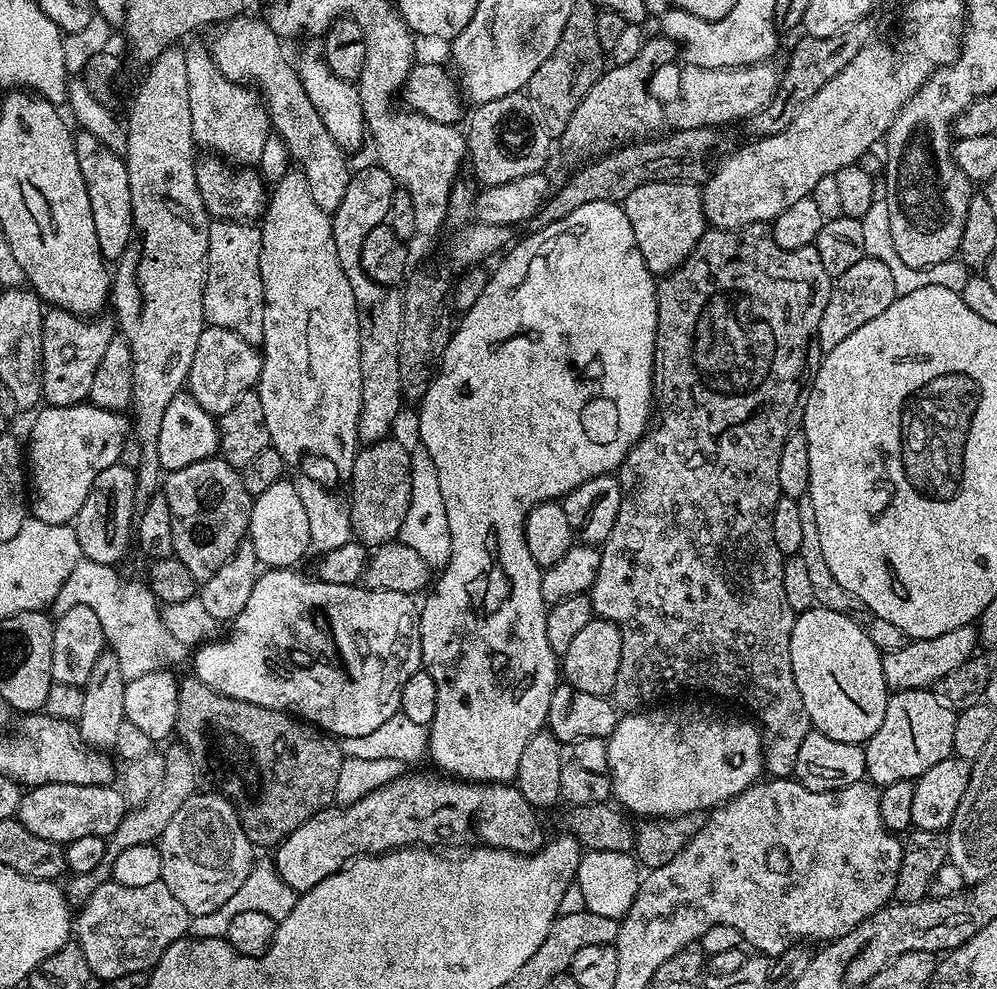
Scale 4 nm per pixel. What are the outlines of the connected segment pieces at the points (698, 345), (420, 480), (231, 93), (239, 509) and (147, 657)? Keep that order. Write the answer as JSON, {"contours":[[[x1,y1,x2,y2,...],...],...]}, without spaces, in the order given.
{"contours":[[[767,223,705,230,692,253,657,283,656,341,652,355,652,395,656,417,618,469,620,489,624,495,622,506,618,506,614,530,610,530,600,548,598,578,594,578,590,593,593,613,601,620,614,622,622,634,622,662,618,670,618,682,614,682,610,697,617,709,621,713,631,714,645,707,644,700,652,700,663,692,676,692,679,688,701,688,724,700,733,700,753,712,751,715,760,729,760,743,764,745,764,767,772,778,793,775,798,746,802,746,802,738,806,738,812,728,802,694,798,694,798,682,794,682,794,670,790,666,790,634,798,614,790,602,786,602,782,575,786,558,774,544,772,529,772,511,781,498,778,454,782,454,782,442,786,442,793,428,801,423,804,398,816,369,820,367,822,353,816,342,816,331,822,310,826,310,833,283,833,277,828,276,822,267,822,258,818,258,815,246,782,250,778,242,774,242,771,227]],[[423,446,411,449,410,510,406,510,406,522,402,522,399,543,415,550,429,569,442,570,450,558,450,526,446,522,446,502,442,502,442,486,438,486,438,470]],[[188,48,185,51,186,58,186,82,188,83,188,93,190,94,190,118,192,119,192,138,201,149,209,148,209,153,223,158,225,161,233,162,240,166,252,166,260,159,263,146,270,135,270,125,268,113,261,97,257,95,251,87,240,82,233,82,225,78,216,69,216,64,212,61,209,49]],[[219,455,167,473,162,480,162,495,170,506,172,550,176,559,194,574,197,582,209,580,245,543,254,497,242,486,238,469]],[[81,557,56,594,50,607,51,615,57,617,66,614,74,605,90,606,100,623,107,628,105,643,118,658,125,683,142,678,143,674,172,666,169,663,185,663,190,656,189,647,176,640,166,627,159,601,151,587,143,581,126,585,121,582,116,571,113,565]]]}

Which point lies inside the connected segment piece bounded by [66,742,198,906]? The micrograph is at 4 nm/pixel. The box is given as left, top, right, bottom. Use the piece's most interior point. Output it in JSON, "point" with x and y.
{"point":[144,823]}

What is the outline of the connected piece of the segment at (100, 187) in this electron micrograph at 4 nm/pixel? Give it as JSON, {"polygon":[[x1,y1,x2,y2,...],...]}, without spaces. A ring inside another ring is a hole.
{"polygon":[[77,131,72,141,78,154,78,170,82,170,82,182,86,182,86,194,90,194,90,214,94,214,94,234,98,234,98,246,105,261,119,261,126,246,132,241,132,207,130,206,130,178,123,155,112,152,94,134]]}

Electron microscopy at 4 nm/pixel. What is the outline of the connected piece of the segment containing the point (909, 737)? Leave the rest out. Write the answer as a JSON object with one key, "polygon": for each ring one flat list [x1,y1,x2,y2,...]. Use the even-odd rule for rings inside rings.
{"polygon":[[927,688,893,691,886,702,882,726,863,745,867,779,877,786,903,780,915,782,930,766,938,766,938,762,953,755,955,721,956,712,944,705,935,691]]}

